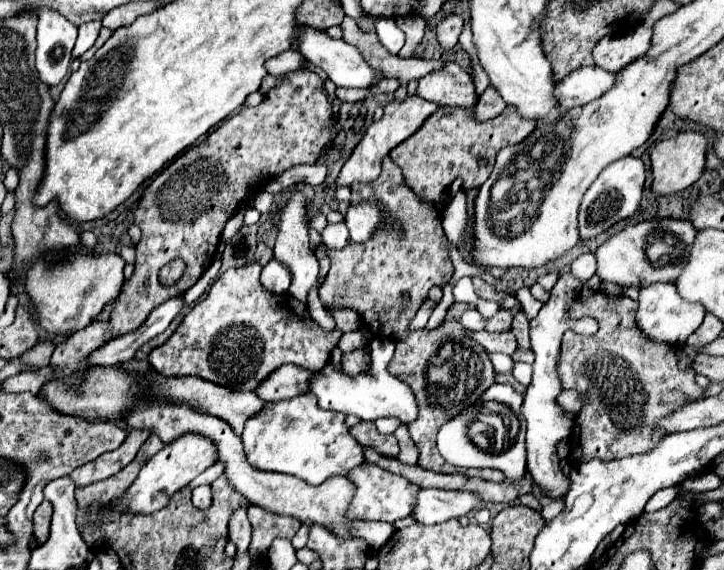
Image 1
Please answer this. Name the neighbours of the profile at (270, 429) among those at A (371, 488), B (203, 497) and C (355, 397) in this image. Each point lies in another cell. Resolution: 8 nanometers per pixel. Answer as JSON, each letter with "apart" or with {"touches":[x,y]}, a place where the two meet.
{"A":{"touches":[354,466]},"B":"apart","C":{"touches":[324,409]}}

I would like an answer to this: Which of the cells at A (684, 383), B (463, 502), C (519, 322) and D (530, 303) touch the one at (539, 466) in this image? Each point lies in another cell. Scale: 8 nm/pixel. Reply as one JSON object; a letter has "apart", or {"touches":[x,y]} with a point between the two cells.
{"A":{"touches":[582,318]},"B":"apart","C":{"touches":[529,333]},"D":{"touches":[538,311]}}

